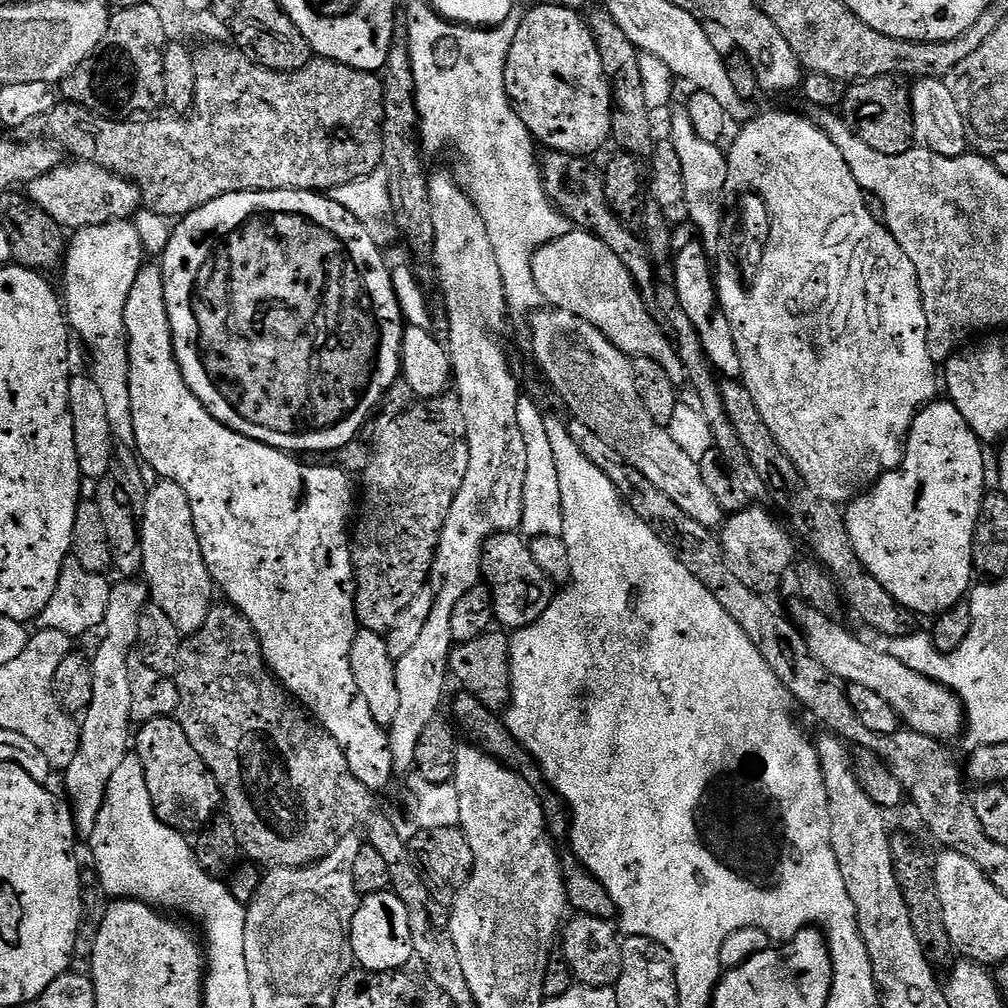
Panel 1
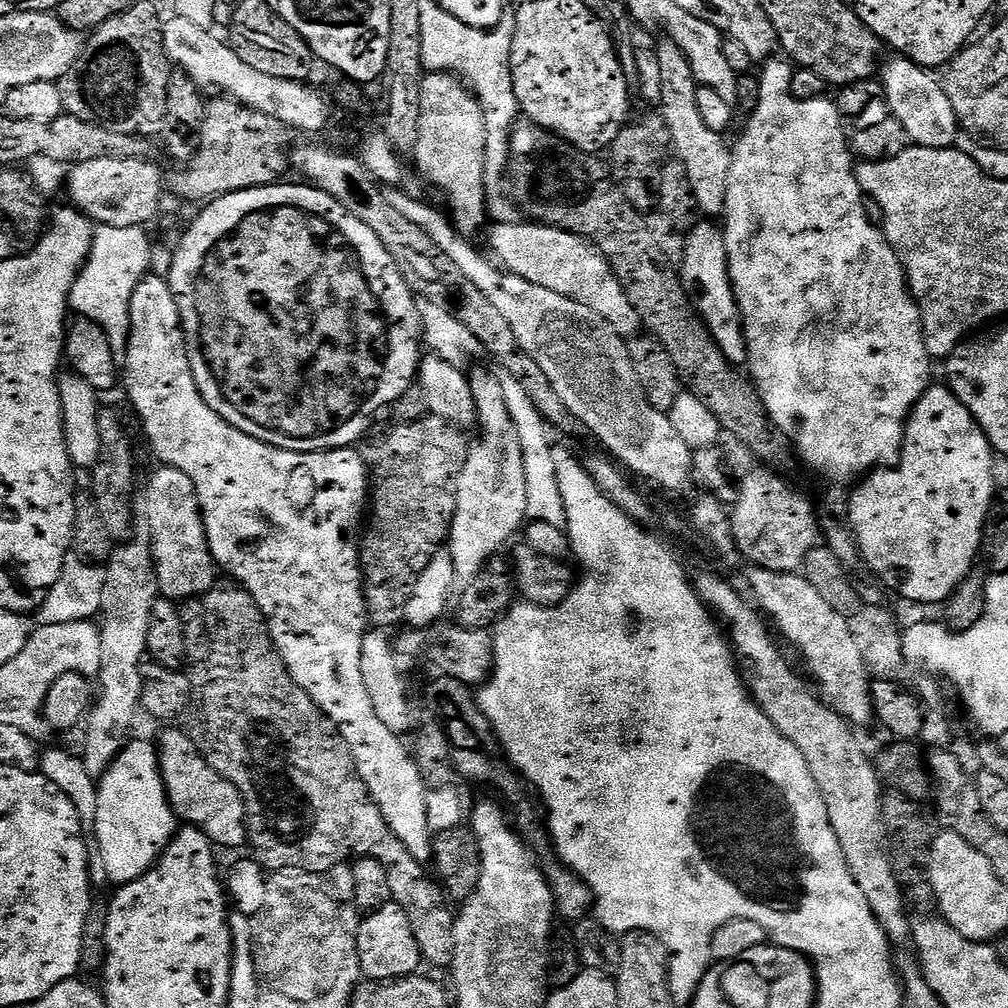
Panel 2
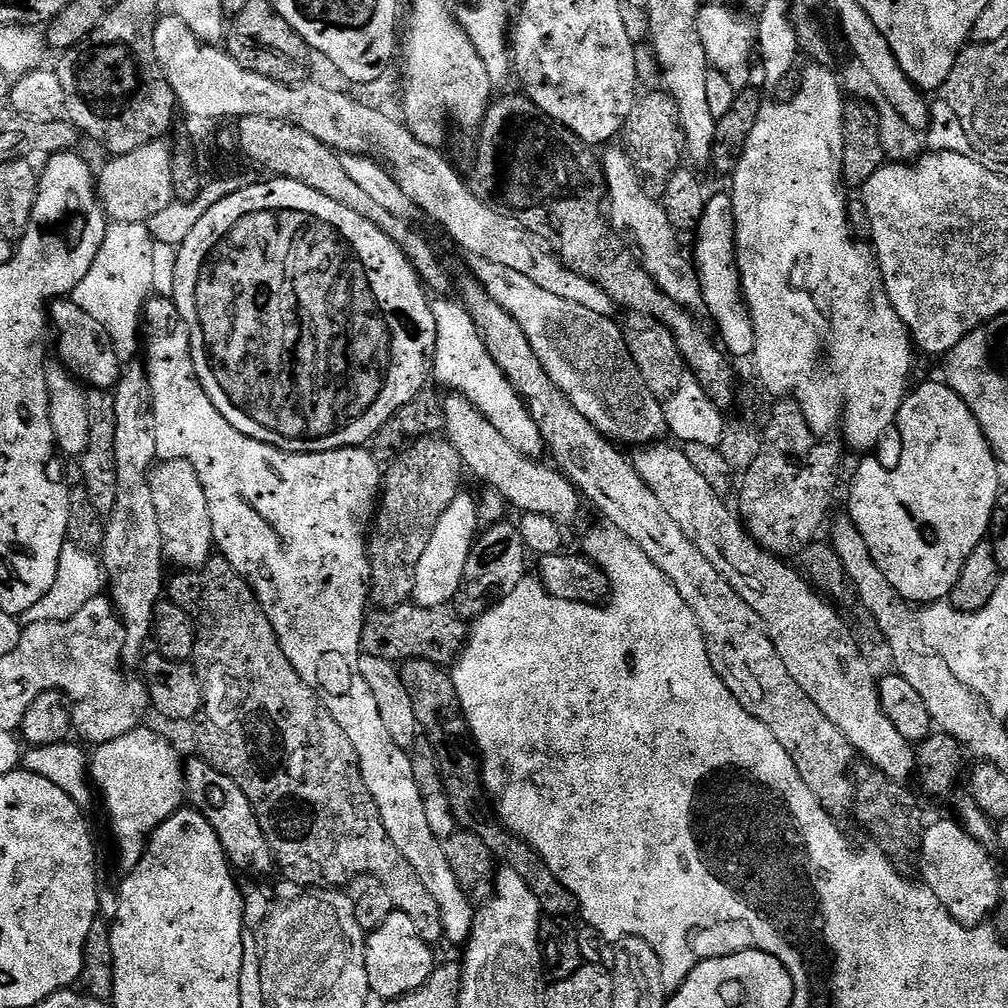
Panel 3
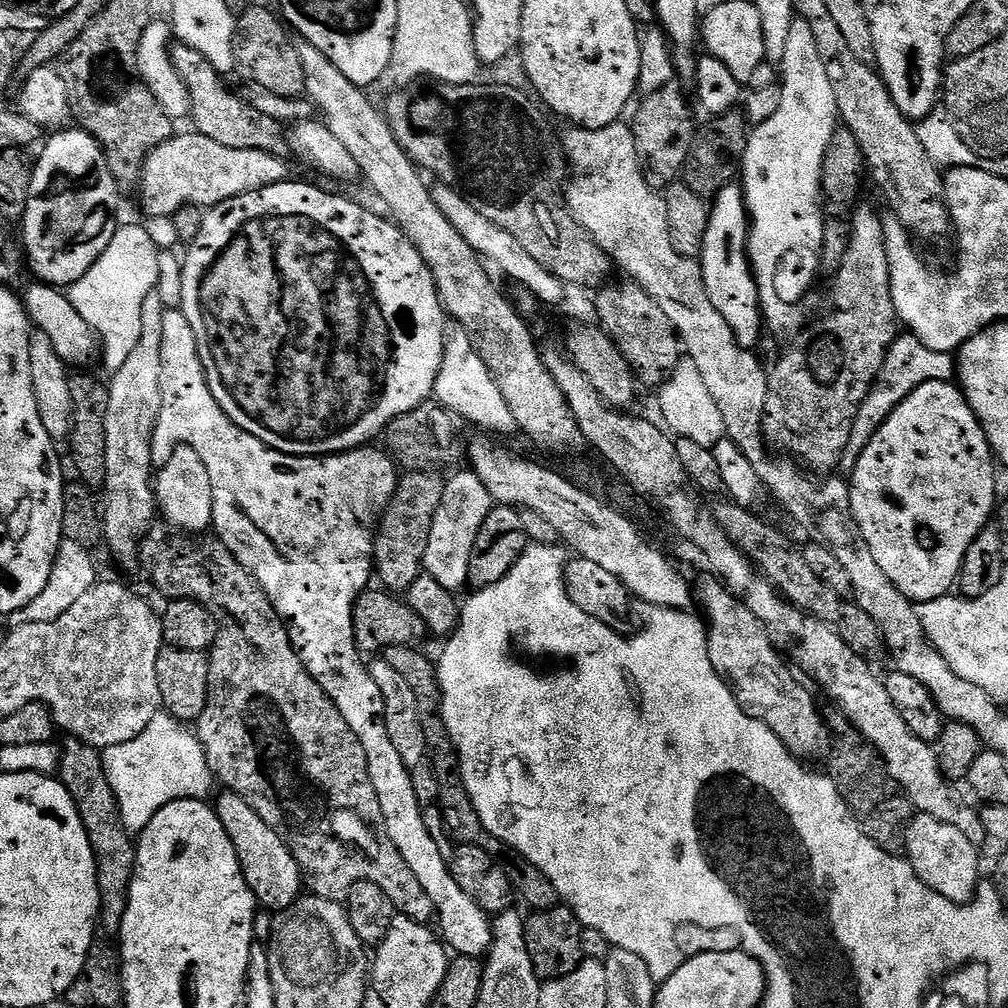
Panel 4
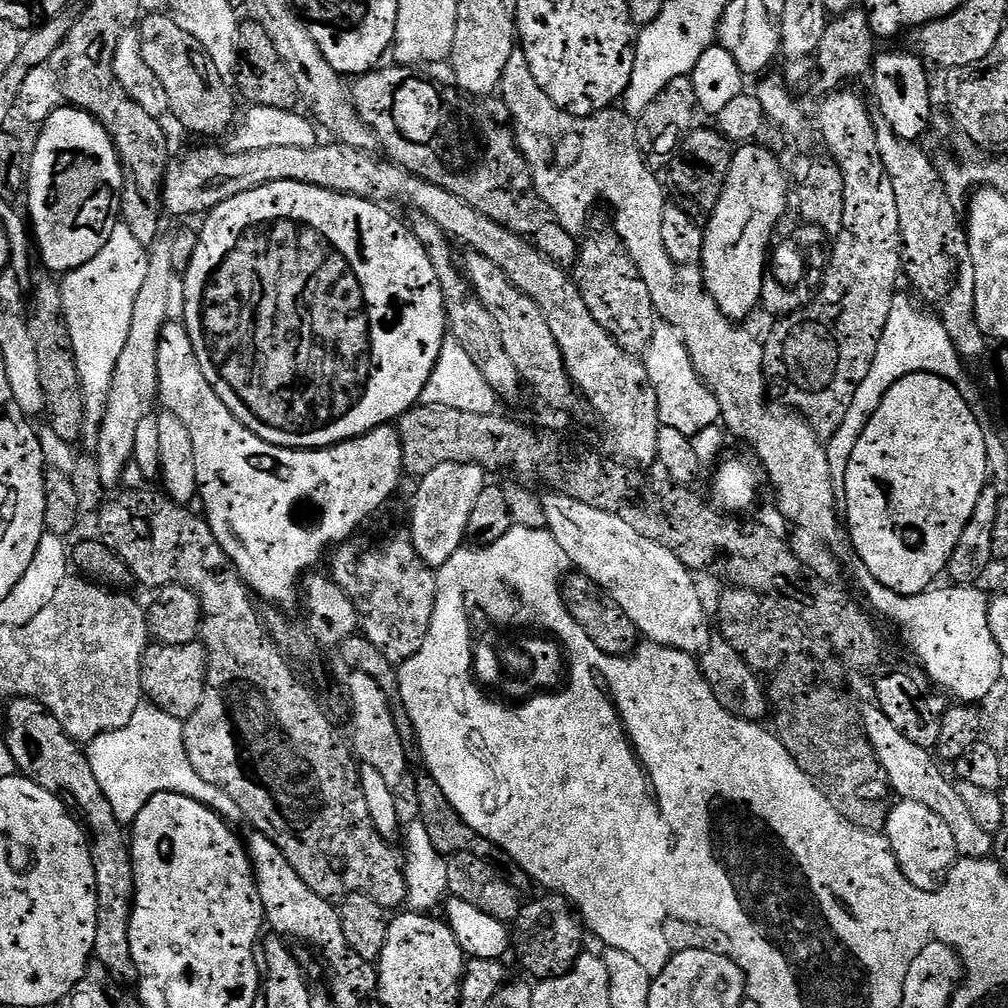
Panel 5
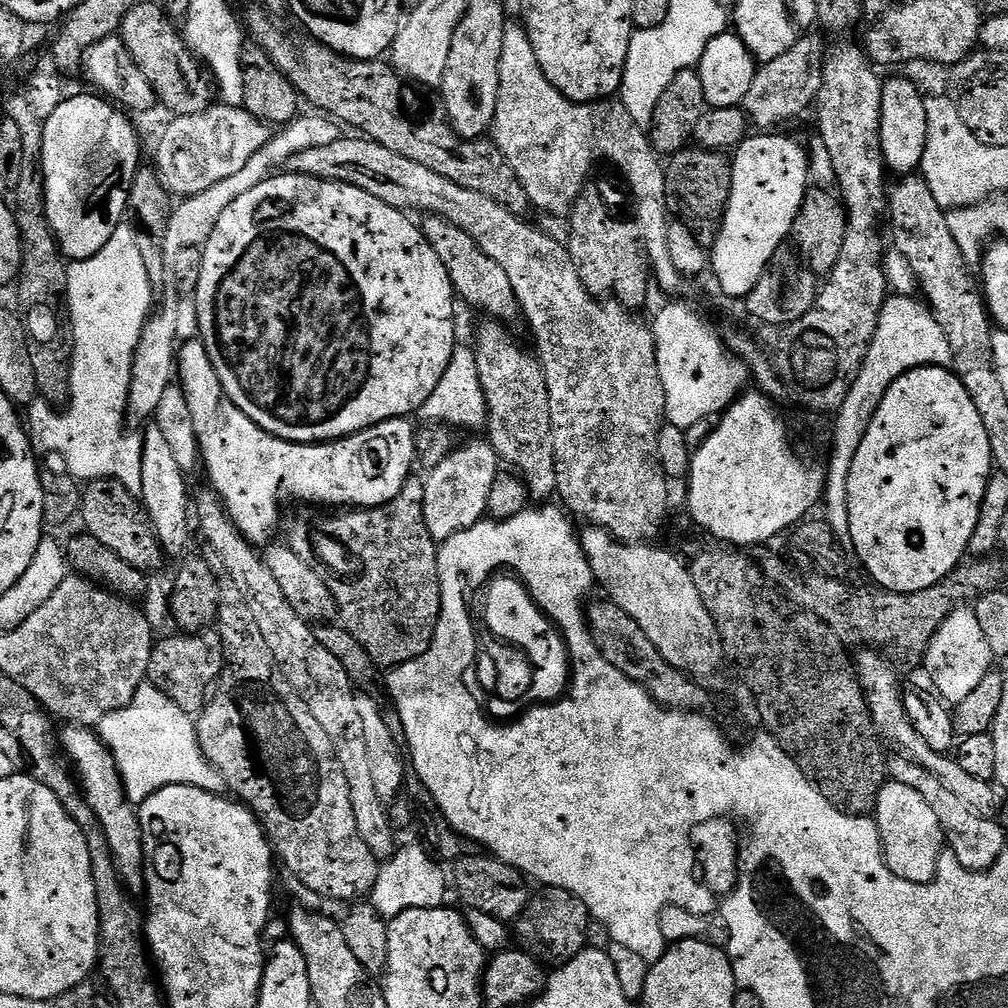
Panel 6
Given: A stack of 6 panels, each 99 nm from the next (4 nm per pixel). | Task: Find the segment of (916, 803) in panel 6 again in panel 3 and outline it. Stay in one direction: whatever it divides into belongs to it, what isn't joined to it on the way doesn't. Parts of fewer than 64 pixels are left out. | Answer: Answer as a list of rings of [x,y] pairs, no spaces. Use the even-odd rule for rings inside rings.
[[[955,819],[940,820],[937,824],[929,823],[925,827],[918,857],[921,872],[919,875],[922,877],[923,883],[928,884],[930,890],[934,890],[934,894],[938,894],[938,902],[942,902],[942,906],[946,906],[949,914],[958,923],[965,924],[968,928],[983,925],[987,921],[984,919],[987,916],[989,919],[1000,904],[1000,881],[1002,876],[1001,873],[996,873],[996,868],[992,865],[988,852],[989,849],[974,838],[970,838],[970,834],[966,834],[966,830],[960,827]]]

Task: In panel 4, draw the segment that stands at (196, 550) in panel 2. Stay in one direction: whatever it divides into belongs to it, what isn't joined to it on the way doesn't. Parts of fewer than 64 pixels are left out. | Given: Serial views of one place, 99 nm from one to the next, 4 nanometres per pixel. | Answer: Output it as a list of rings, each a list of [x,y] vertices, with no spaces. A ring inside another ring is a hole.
[[[177,444],[174,454],[167,456],[163,463],[154,476],[155,501],[159,515],[177,532],[207,533],[212,528],[214,494],[210,486],[210,474],[206,471],[202,458],[198,458],[198,453],[189,444]]]

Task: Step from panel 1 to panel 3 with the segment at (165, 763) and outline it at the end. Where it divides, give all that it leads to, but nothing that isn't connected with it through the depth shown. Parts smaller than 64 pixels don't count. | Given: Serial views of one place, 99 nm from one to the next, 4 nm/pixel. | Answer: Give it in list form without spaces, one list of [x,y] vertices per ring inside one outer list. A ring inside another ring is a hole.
[[[197,758],[183,765],[184,791],[191,807],[214,826],[214,834],[218,834],[218,842],[222,842],[222,850],[229,864],[237,873],[249,872],[249,877],[260,878],[268,871],[273,871],[274,857],[270,850],[270,842],[266,842],[266,834],[262,834],[262,826],[254,814],[254,806],[250,806],[250,798],[242,794],[242,790],[226,774],[222,774],[213,764],[203,758]]]

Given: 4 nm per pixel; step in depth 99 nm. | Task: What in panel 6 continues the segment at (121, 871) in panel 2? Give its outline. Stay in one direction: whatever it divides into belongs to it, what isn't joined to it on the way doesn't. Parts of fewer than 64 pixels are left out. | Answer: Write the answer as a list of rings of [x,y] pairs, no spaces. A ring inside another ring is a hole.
[[[150,682],[141,684],[134,698],[122,710],[114,710],[100,720],[98,735],[101,742],[112,752],[131,804],[139,806],[146,798],[150,798],[150,794],[175,784],[189,784],[217,794],[225,791],[222,774],[218,774],[218,770],[214,770],[214,766],[202,754],[196,737],[196,720],[187,716],[177,704],[170,702],[170,698],[166,698],[166,694],[162,694],[162,690],[158,690]]]

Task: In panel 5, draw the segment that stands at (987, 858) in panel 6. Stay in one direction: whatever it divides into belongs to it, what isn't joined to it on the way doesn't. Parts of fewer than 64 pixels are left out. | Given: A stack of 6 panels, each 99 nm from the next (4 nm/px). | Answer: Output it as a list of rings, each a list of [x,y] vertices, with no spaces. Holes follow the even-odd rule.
[[[905,743],[903,747],[890,749],[889,757],[887,756],[889,761],[892,759],[894,763],[900,764],[896,769],[893,767],[890,772],[891,779],[898,782],[894,788],[895,795],[900,800],[913,800],[922,806],[930,806],[930,810],[934,810],[934,814],[938,814],[942,818],[942,822],[946,822],[946,826],[950,826],[961,857],[970,860],[983,860],[991,857],[994,852],[993,833],[982,830],[982,826],[978,826],[977,819],[966,808],[966,802],[962,802],[956,784],[948,781],[940,773],[939,766],[928,757],[931,756],[929,749],[919,748],[910,743]]]

